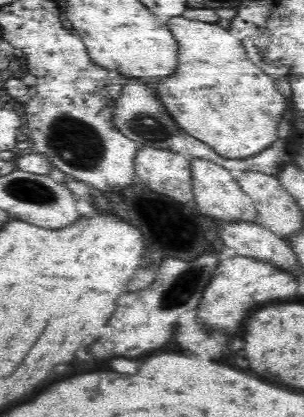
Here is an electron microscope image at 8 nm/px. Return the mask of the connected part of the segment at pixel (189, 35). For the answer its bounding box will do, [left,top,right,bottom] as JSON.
[153,16,287,158]

